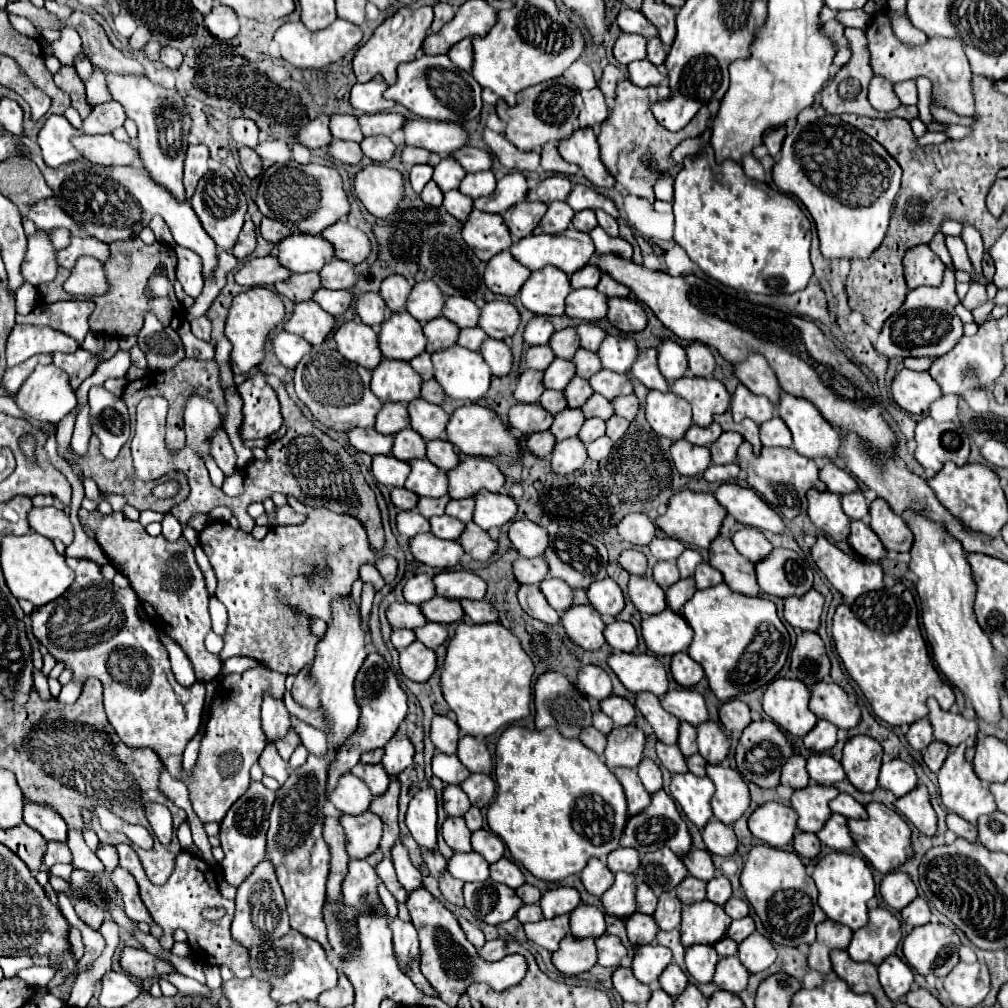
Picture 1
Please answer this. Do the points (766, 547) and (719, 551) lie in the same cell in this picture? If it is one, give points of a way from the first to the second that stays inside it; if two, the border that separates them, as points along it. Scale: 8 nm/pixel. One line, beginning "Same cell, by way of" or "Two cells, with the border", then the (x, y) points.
Two cells, with the border (731, 538), (736, 550), (755, 565)

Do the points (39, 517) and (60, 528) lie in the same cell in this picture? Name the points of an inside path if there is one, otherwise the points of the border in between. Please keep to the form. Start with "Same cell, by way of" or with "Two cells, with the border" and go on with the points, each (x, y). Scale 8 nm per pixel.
Same cell, by way of (47, 529)

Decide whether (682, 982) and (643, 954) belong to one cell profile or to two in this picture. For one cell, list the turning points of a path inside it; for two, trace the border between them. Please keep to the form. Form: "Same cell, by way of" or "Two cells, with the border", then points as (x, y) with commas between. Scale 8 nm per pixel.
Two cells, with the border (656, 986), (659, 982), (660, 976), (668, 967), (668, 964), (671, 964), (671, 961), (673, 961)

